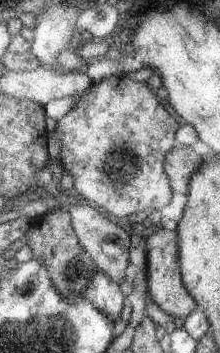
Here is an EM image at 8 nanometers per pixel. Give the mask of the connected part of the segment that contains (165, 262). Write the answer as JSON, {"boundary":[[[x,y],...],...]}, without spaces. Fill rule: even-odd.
{"boundary":[[[159,229],[152,233],[146,240],[146,249],[148,249],[148,272],[146,273],[146,282],[148,295],[156,305],[160,305],[160,309],[164,313],[168,313],[171,317],[188,317],[190,313],[195,312],[196,299],[192,297],[192,293],[188,291],[184,285],[183,274],[180,267],[180,251],[179,251],[179,234],[176,230],[168,231],[168,229]]]}

